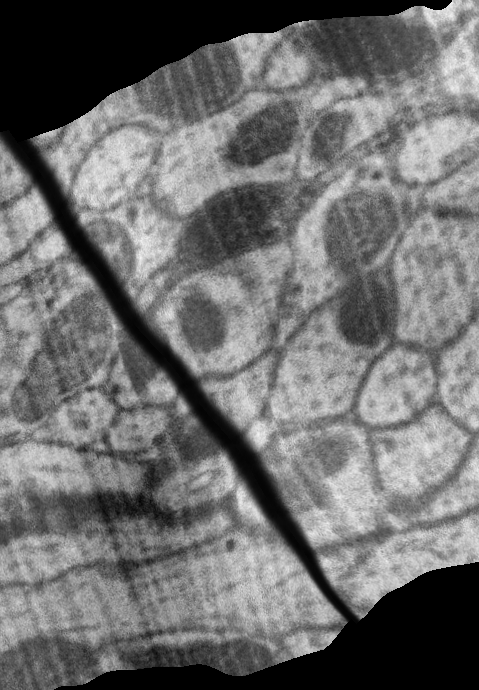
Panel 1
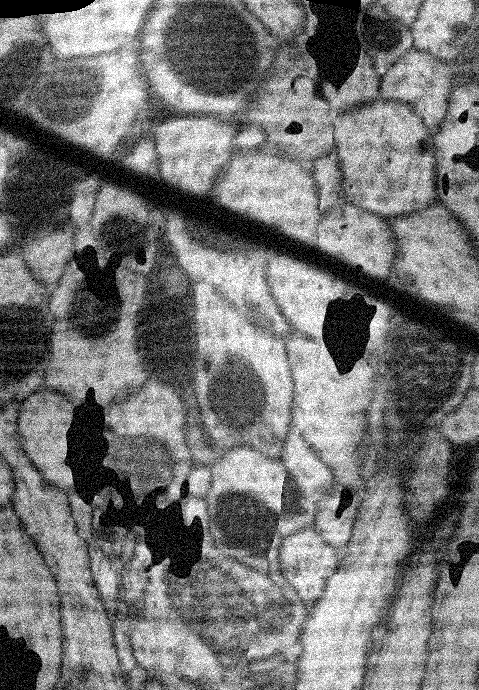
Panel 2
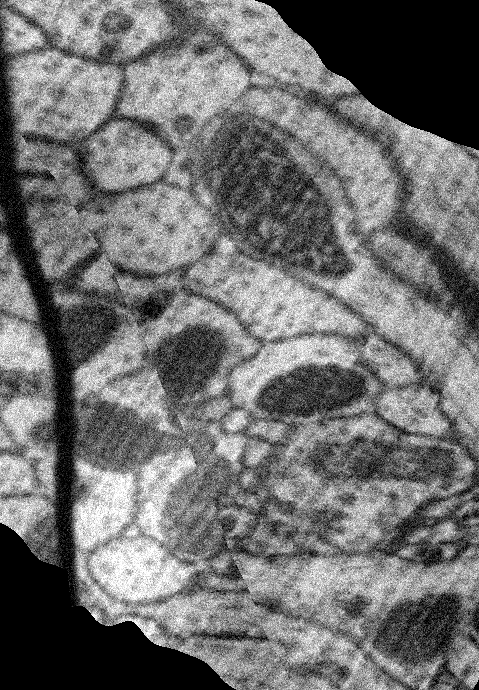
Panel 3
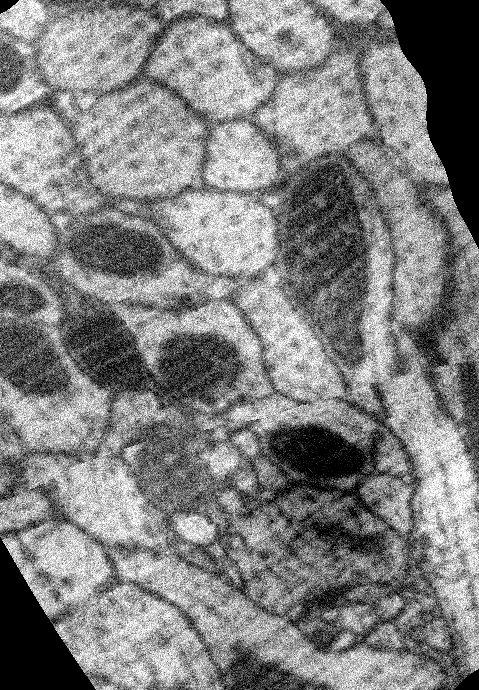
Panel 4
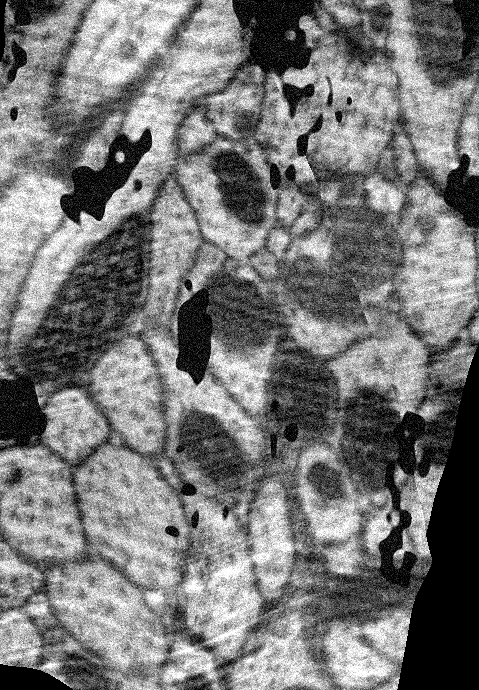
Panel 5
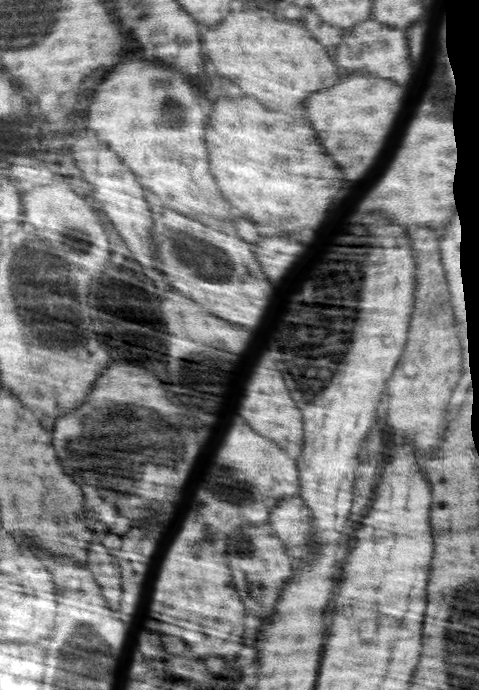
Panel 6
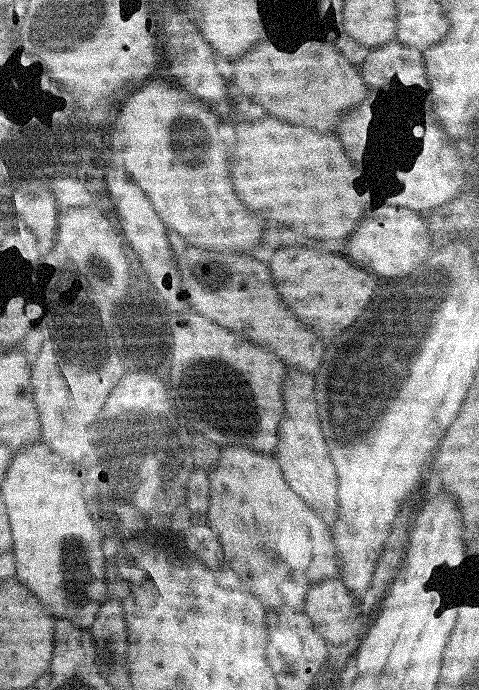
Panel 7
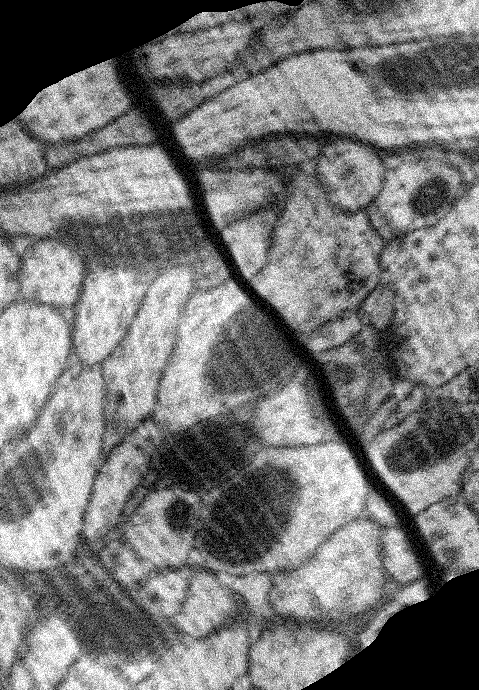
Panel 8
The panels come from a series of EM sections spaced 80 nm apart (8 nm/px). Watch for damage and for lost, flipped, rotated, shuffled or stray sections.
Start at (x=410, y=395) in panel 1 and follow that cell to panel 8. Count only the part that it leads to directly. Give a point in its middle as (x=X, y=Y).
(x=50, y=270)

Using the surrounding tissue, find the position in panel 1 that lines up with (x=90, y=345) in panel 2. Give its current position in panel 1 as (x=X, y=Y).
(x=213, y=155)

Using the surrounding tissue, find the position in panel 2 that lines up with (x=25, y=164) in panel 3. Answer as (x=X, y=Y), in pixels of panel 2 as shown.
(x=353, y=138)

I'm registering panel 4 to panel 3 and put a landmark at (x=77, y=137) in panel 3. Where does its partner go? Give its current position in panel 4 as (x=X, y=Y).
(x=204, y=122)

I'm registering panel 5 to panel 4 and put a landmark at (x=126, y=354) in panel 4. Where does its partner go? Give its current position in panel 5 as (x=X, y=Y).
(x=291, y=377)

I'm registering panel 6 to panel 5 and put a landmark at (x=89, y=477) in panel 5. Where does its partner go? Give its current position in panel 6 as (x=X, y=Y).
(x=314, y=185)

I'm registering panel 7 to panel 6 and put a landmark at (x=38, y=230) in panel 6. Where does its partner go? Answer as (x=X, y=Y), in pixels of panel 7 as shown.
(x=66, y=252)

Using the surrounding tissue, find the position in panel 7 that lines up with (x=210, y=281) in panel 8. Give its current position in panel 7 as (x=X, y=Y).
(x=296, y=386)

